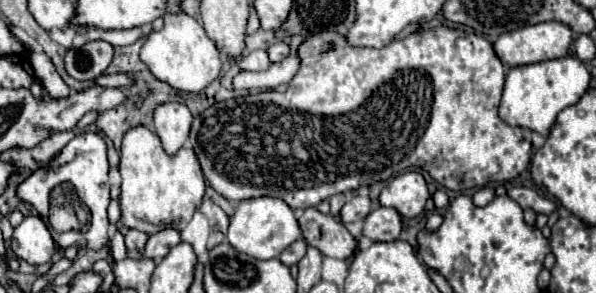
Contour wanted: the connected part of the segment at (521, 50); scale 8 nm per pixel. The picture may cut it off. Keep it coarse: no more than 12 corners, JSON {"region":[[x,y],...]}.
{"region":[[546,21],[504,33],[504,65],[566,57],[574,31]]}

